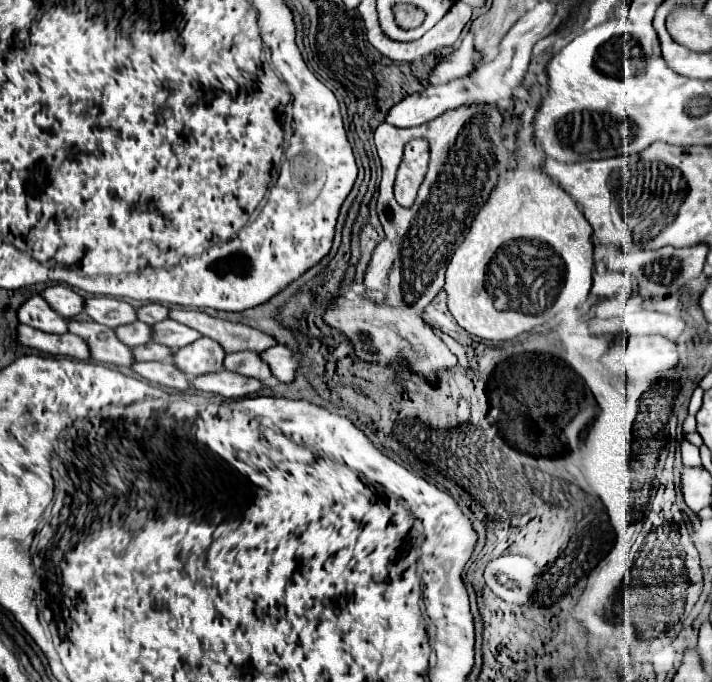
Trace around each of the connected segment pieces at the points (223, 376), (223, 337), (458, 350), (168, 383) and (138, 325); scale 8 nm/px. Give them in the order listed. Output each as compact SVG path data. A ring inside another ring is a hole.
M219 371L219 373L195 377L193 387L199 389L199 391L213 393L213 395L241 399L241 397L253 395L259 389L263 389L263 383L259 379L253 379L253 377L237 375L237 373L231 373L231 371Z
M171 309L169 313L171 319L197 329L199 333L203 333L205 337L215 339L217 343L223 345L223 349L227 353L235 353L241 349L253 349L253 351L265 351L273 345L277 345L277 339L253 329L249 325L243 323L233 323L233 321L225 321L225 319L217 319L211 317L203 311L193 311L193 309Z
M435 329L435 333L437 333L437 335L439 335L439 337L441 337L443 341L445 341L445 345L447 345L447 347L449 347L449 349L451 349L451 351L453 351L455 355L457 355L457 359L459 359L459 363L467 367L467 357L465 357L465 349L463 349L463 347L461 347L461 345L459 345L457 341L453 341L453 339L449 337L449 335L445 335L445 333L441 333L439 329Z
M173 361L137 363L133 365L133 371L153 385L161 385L161 387L177 389L177 391L191 389L191 379L183 371L179 371Z
M135 321L133 325L117 329L117 337L121 337L121 341L125 341L129 347L139 347L153 339L153 327L143 321Z

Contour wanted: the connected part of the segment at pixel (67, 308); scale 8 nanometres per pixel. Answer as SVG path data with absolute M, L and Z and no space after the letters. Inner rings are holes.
M67 285L47 287L41 293L41 297L65 319L73 319L75 315L83 313L83 307L85 307L85 299Z

